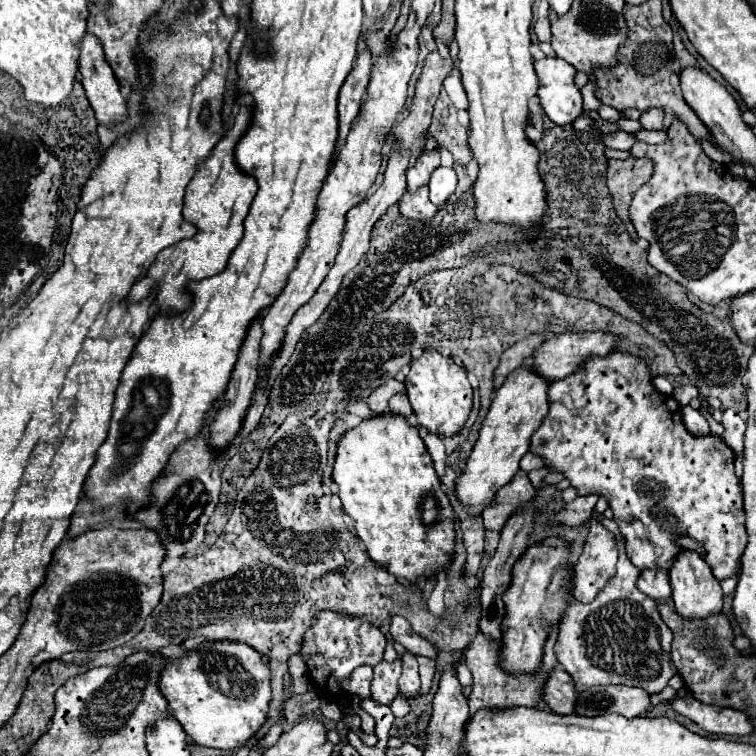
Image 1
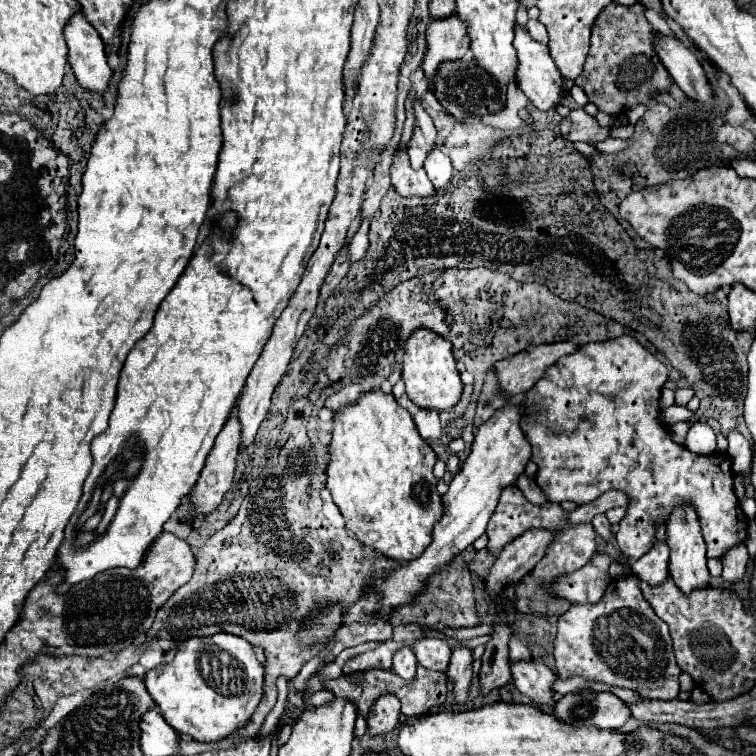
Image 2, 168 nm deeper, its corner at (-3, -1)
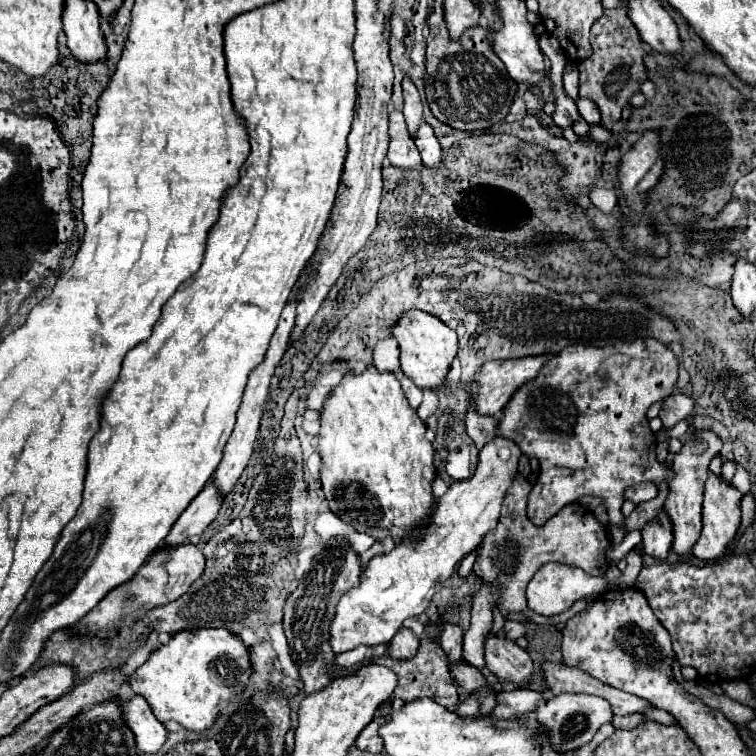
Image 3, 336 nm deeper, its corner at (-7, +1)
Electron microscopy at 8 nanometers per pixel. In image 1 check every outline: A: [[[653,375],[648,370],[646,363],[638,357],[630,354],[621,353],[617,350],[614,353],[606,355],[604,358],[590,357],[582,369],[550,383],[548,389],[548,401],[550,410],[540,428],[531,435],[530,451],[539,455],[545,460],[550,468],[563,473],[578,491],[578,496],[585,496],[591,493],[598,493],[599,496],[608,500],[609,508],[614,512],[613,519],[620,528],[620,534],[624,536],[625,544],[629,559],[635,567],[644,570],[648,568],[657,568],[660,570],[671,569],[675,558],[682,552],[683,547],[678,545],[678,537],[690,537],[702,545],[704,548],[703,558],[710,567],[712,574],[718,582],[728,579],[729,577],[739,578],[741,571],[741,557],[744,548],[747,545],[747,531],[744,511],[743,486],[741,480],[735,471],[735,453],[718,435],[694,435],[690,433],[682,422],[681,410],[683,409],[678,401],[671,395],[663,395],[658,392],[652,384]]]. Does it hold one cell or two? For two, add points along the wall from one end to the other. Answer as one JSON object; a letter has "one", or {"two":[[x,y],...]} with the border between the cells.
{"A":"one"}

